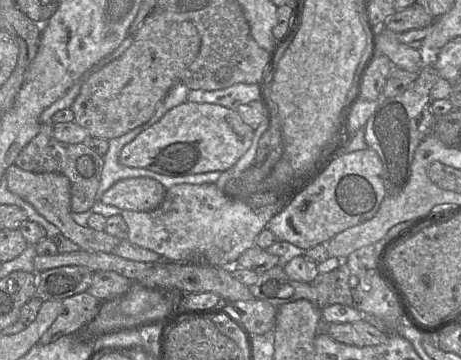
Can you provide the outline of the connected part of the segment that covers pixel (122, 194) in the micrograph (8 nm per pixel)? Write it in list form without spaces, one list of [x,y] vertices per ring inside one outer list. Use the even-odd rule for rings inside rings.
[[[134,177],[116,182],[101,196],[99,201],[121,210],[152,211],[162,204],[166,190],[154,179]]]

